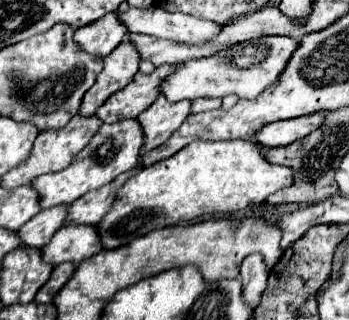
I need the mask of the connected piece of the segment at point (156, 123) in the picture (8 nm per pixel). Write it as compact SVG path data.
M162 95L142 111L136 121L144 131L144 143L140 149L138 167L142 167L142 155L160 147L168 141L168 137L184 123L190 113L190 103L168 103Z

